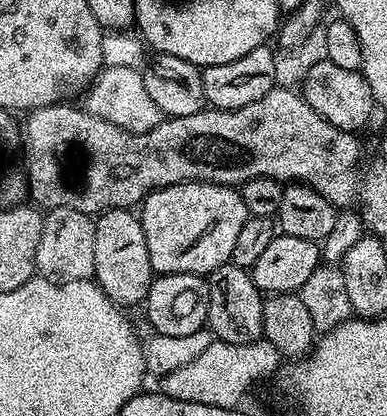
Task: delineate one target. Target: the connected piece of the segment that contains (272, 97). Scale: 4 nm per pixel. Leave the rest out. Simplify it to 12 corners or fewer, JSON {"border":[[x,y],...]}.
{"border":[[296,88],[132,133],[66,103],[23,121],[27,193],[90,215],[209,181],[341,207],[357,137]]}

